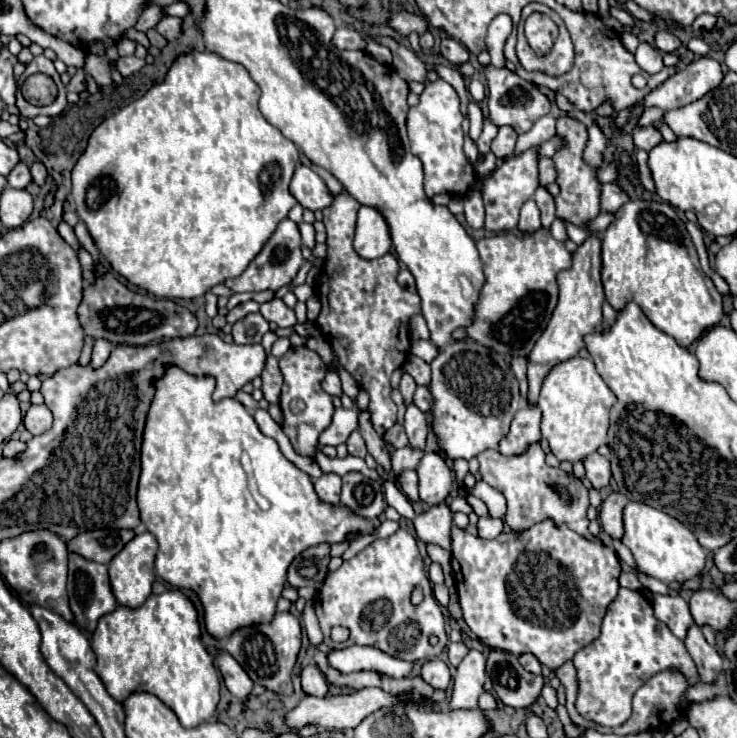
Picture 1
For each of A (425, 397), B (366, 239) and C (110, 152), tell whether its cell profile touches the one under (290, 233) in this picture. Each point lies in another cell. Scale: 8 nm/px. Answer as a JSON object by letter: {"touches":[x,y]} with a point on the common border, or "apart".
{"A":"apart","B":"apart","C":{"touches":[257,254]}}

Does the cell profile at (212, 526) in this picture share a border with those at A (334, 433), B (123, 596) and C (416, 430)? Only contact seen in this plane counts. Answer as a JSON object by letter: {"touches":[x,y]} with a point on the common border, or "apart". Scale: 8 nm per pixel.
{"A":"apart","B":{"touches":[157,549]},"C":"apart"}

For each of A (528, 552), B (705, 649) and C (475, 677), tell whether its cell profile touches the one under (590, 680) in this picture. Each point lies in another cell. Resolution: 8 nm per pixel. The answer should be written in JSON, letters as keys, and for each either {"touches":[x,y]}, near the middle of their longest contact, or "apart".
{"A":{"touches":[600,626]},"B":{"touches":[692,660]},"C":"apart"}

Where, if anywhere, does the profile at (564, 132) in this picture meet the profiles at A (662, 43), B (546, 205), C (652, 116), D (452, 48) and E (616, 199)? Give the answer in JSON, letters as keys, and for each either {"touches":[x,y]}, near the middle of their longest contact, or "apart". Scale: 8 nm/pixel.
{"A":"apart","B":{"touches":[555,207]},"C":"apart","D":"apart","E":{"touches":[600,197]}}

